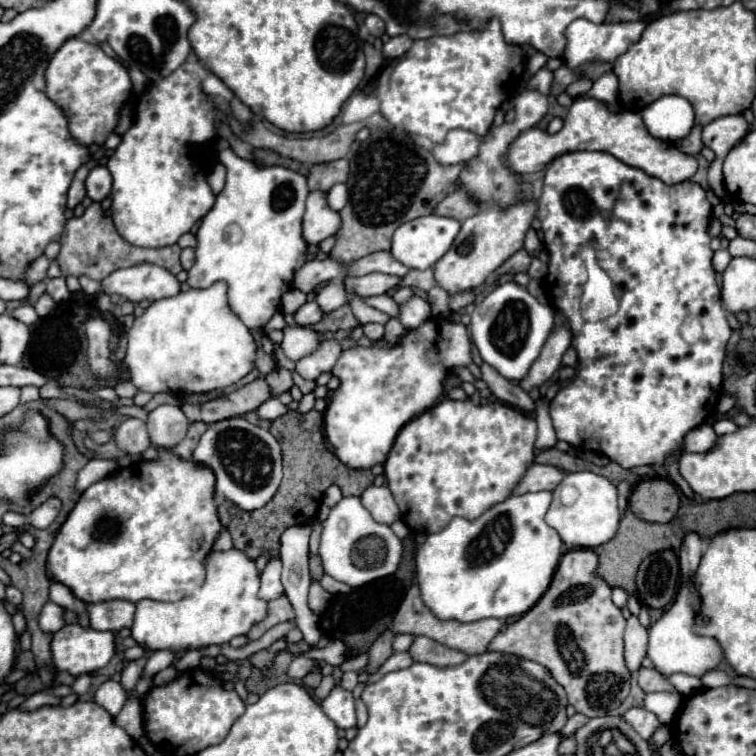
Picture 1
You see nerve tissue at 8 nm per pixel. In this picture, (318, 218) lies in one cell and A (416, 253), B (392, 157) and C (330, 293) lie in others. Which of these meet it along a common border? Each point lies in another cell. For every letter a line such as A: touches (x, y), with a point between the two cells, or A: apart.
A: apart
B: touches (341, 223)
C: apart

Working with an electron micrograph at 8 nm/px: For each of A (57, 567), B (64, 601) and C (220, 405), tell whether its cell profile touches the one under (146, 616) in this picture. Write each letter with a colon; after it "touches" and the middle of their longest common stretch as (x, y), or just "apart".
A: touches (205, 573)
B: apart
C: apart

